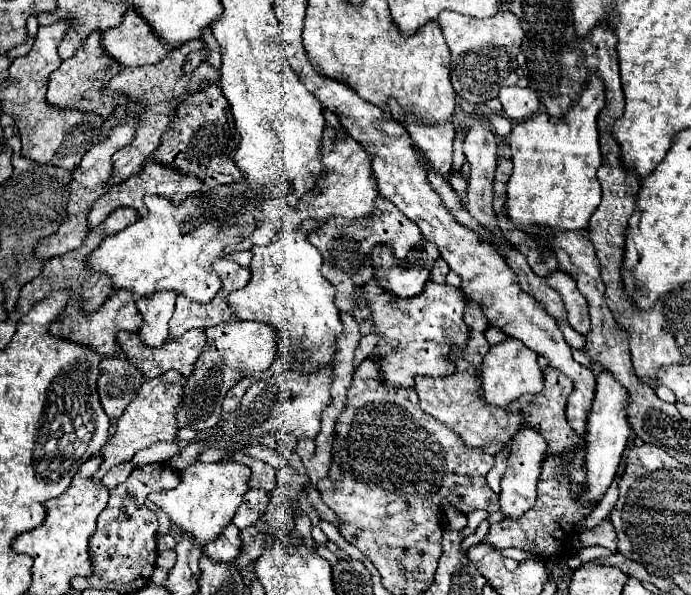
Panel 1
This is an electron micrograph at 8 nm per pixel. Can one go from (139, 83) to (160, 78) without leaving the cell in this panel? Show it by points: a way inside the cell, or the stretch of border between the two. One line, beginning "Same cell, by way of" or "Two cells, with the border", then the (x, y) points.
Same cell, by way of (150, 79)

